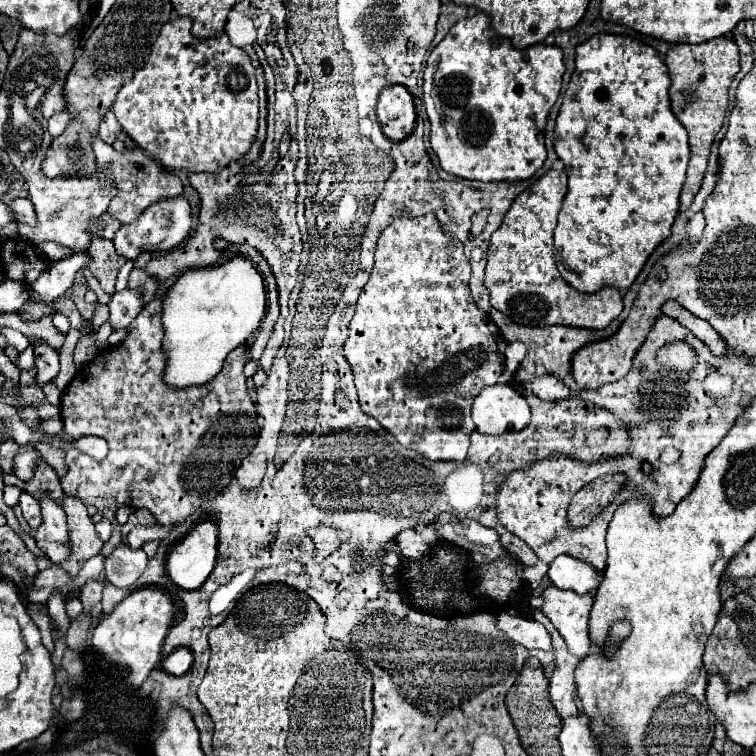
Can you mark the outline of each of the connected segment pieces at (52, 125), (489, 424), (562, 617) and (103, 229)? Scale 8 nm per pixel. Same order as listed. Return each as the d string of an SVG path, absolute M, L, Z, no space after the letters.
M66 111L56 113L51 116L48 120L48 130L50 131L51 136L54 138L60 136L67 128L71 119L73 119L73 115L71 115L71 113L67 113Z
M497 383L493 387L485 387L475 403L473 403L473 421L479 433L487 435L503 435L509 431L521 431L531 421L531 409L527 407L527 399L513 387L505 383Z
M549 585L539 595L541 611L549 617L555 629L561 633L571 655L583 659L593 653L595 647L589 641L589 611L593 605L593 595L577 595L575 591L565 591L555 585Z
M103 213L101 217L97 217L97 219L93 221L91 233L93 233L93 235L99 235L99 237L103 237L103 239L113 239L113 235L115 235L115 231L117 231L119 227L121 227L119 221L115 221L109 213Z

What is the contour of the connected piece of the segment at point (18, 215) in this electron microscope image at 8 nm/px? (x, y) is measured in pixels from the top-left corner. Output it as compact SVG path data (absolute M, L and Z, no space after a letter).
M17 197L17 199L9 201L7 205L9 205L9 209L11 209L11 213L13 213L13 217L15 217L17 223L29 223L31 227L35 225L37 219L35 219L35 209L33 209L31 199Z

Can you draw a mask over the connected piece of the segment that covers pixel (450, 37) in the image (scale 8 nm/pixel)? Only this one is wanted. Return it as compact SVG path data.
M477 13L475 17L461 19L449 29L445 39L431 51L431 55L427 59L427 69L423 73L423 101L425 101L427 117L431 123L429 141L431 141L431 149L435 151L435 155L439 159L441 169L447 173L453 173L463 179L475 179L475 181L523 181L523 179L529 179L543 165L543 161L547 157L547 151L543 145L543 129L545 129L547 115L549 115L553 103L557 101L557 95L561 89L561 79L565 73L563 51L557 45L545 45L545 43L537 43L537 45L531 45L531 47L519 51L511 45L509 39L495 35L495 31L491 29L489 23L491 23L491 19L485 13Z

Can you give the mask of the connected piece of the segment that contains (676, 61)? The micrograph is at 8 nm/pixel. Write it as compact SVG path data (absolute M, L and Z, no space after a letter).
M717 37L699 45L679 43L669 49L665 57L665 65L671 77L671 89L669 89L671 109L689 133L691 159L687 167L687 179L681 189L681 209L687 209L701 187L711 143L725 121L727 91L733 77L739 71L739 49L731 37Z

